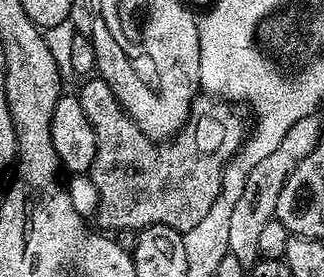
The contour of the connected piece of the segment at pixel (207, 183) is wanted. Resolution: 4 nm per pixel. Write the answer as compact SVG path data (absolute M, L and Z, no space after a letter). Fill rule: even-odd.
M90 78L83 84L86 85L80 90L77 89L76 95L96 134L96 158L88 175L99 191L97 227L102 230L141 230L149 224L163 224L172 226L172 230L183 234L192 230L192 226L199 224L208 215L212 202L216 202L226 164L238 153L248 135L248 120L246 124L242 117L243 109L231 101L219 100L217 96L199 94L190 103L190 117L186 119L185 126L172 137L153 140L148 134L144 134L140 126L124 111L122 103L106 80Z

